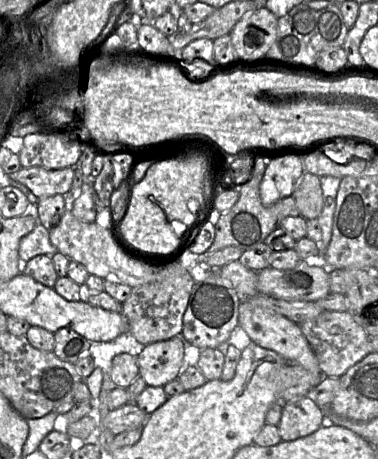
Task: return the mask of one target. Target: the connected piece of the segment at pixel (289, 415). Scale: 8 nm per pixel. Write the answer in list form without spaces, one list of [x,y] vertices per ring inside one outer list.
[[[308,396],[287,402],[277,425],[281,439],[293,441],[314,433],[324,426],[324,411]]]

